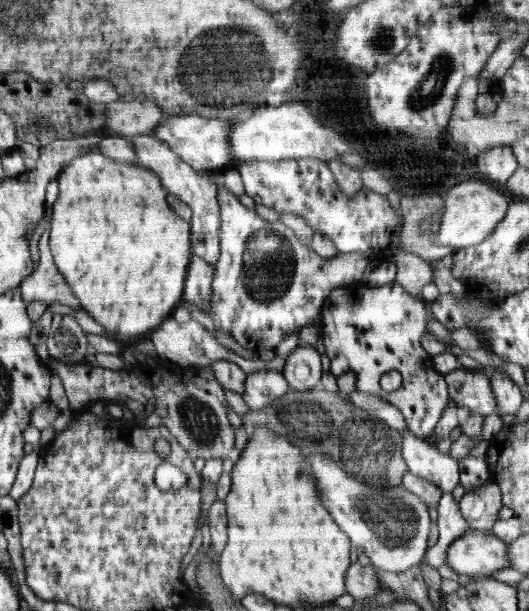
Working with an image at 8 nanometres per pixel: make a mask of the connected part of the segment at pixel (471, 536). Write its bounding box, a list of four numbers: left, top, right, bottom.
[446,529,510,577]

